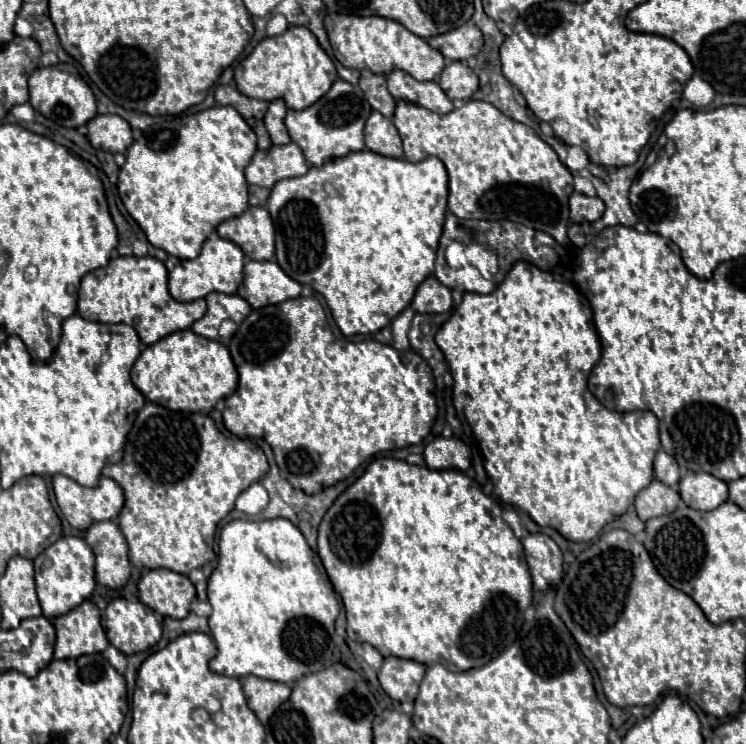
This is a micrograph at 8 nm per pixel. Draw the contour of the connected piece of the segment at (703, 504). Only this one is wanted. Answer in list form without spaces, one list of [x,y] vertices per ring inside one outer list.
[[[688,471],[678,483],[678,493],[688,507],[698,511],[716,509],[728,499],[726,483],[704,471]]]

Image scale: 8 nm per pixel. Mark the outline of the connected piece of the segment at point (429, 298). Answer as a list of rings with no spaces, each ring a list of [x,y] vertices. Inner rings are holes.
[[[430,275],[416,289],[410,307],[418,313],[444,313],[452,307],[450,289],[444,287],[434,275]]]

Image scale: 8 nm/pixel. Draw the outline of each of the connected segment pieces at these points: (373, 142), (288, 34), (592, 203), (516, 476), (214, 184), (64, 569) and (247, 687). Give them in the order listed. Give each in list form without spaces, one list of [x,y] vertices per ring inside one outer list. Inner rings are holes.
[[[372,111],[366,127],[364,127],[366,149],[386,155],[386,157],[402,157],[402,141],[394,127],[394,123],[378,111]]]
[[[290,25],[282,35],[264,37],[252,53],[240,61],[240,67],[242,75],[234,75],[234,81],[242,95],[260,101],[284,99],[286,107],[296,111],[318,101],[338,79],[336,67],[318,45],[318,39],[306,27],[294,25]]]
[[[572,193],[570,195],[570,219],[574,223],[580,221],[598,221],[604,213],[606,205],[598,197],[588,197],[582,193]]]
[[[516,261],[504,281],[488,295],[480,293],[464,293],[464,299],[458,307],[454,307],[450,319],[440,327],[436,333],[436,343],[440,351],[446,355],[448,367],[454,377],[454,409],[460,419],[464,419],[484,455],[484,469],[490,475],[490,481],[494,485],[494,493],[500,501],[510,503],[522,511],[526,511],[540,527],[552,527],[560,531],[570,541],[590,541],[594,539],[600,529],[614,521],[616,517],[624,515],[626,509],[632,505],[636,493],[644,489],[652,477],[652,461],[660,447],[658,439],[658,419],[652,411],[632,411],[628,413],[616,413],[606,409],[590,391],[588,391],[588,373],[594,367],[594,363],[600,359],[600,339],[594,327],[592,319],[592,307],[580,291],[564,281],[564,277],[554,275],[550,271],[542,271],[540,267],[534,267],[526,261]]]
[[[214,105],[214,107],[206,109],[206,111],[198,111],[198,113],[192,113],[192,115],[166,117],[166,119],[158,121],[156,125],[148,127],[144,131],[144,137],[140,137],[138,141],[134,141],[128,147],[128,151],[126,151],[126,163],[120,167],[118,193],[120,193],[120,199],[122,199],[124,207],[126,207],[126,211],[140,225],[140,229],[146,233],[148,241],[154,247],[160,247],[160,249],[164,249],[166,253],[170,253],[170,255],[174,255],[178,259],[194,259],[200,253],[202,243],[218,227],[218,223],[222,223],[224,219],[240,215],[248,207],[248,183],[244,179],[244,167],[250,163],[250,159],[252,159],[254,153],[256,153],[256,135],[254,135],[254,131],[248,127],[248,123],[242,119],[242,115],[234,107],[230,107],[230,105]]]
[[[60,537],[34,559],[34,579],[44,617],[52,619],[64,615],[66,611],[74,609],[78,603],[88,599],[96,587],[94,553],[82,537]]]
[[[248,675],[242,679],[244,695],[248,701],[248,707],[256,713],[256,717],[262,723],[268,723],[270,715],[290,697],[290,687],[286,683],[268,681],[262,677]]]

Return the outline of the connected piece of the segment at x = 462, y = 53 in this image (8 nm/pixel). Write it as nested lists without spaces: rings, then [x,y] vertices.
[[[468,21],[462,27],[456,27],[454,31],[430,37],[428,43],[430,43],[430,47],[438,49],[446,59],[466,61],[468,57],[472,57],[480,51],[484,41],[482,41],[480,29],[472,21]]]

